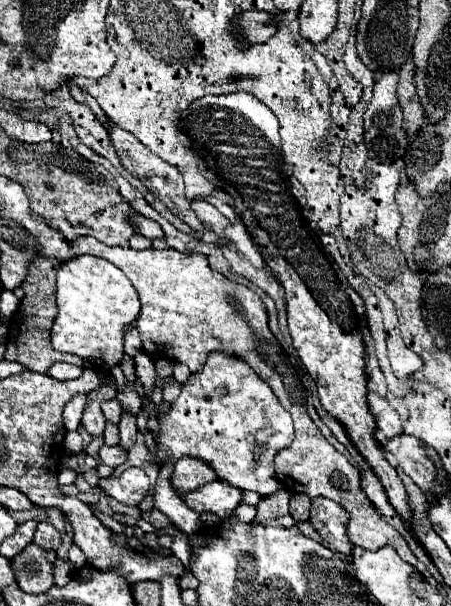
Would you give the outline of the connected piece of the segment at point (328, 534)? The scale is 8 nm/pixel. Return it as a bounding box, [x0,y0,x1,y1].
[310,498,352,554]

